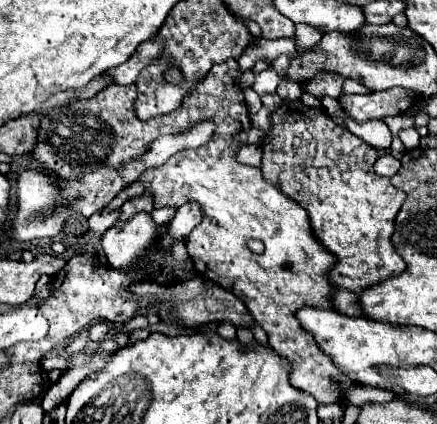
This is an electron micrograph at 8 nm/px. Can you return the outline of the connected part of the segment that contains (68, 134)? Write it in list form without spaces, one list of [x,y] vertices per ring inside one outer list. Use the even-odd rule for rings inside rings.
[[[237,61],[213,65],[211,71],[199,79],[199,91],[187,91],[177,110],[149,121],[141,121],[135,113],[137,85],[113,83],[93,99],[57,105],[45,113],[31,155],[43,169],[57,177],[79,181],[85,173],[93,173],[99,167],[121,171],[125,163],[147,153],[161,135],[183,135],[199,121],[213,121],[215,133],[205,145],[179,151],[161,167],[147,169],[139,181],[145,183],[145,193],[153,195],[155,207],[179,209],[189,201],[201,205],[203,219],[186,241],[197,273],[221,285],[225,291],[235,293],[247,305],[255,321],[269,335],[269,345],[289,363],[289,381],[293,387],[311,393],[319,403],[337,403],[349,379],[317,349],[313,337],[295,319],[295,311],[303,305],[333,309],[333,287],[327,281],[327,271],[333,267],[335,257],[315,241],[309,229],[309,215],[295,199],[285,195],[277,185],[271,185],[259,167],[237,161],[237,149],[247,143],[251,129],[239,81],[241,69]],[[247,239],[263,241],[265,251],[261,255],[253,253],[247,247]]]

